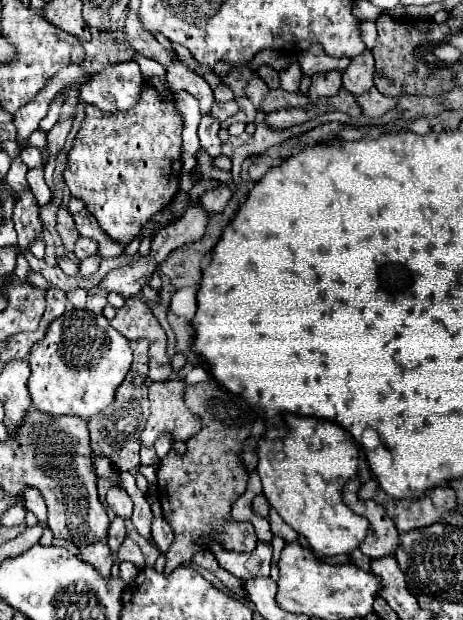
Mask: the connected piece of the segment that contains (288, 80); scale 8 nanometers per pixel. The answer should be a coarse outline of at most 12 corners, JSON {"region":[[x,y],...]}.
{"region":[[298,62],[280,70],[282,88],[298,92],[302,70]]}

